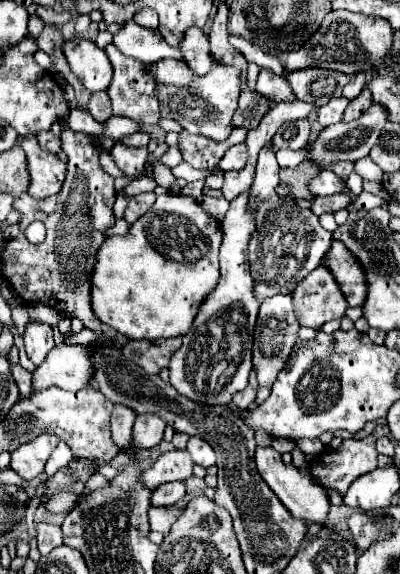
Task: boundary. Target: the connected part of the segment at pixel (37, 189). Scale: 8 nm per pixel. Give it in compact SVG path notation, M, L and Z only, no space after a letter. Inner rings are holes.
M36 135L20 137L20 147L26 153L30 187L28 193L36 199L44 199L56 195L66 177L66 163L60 161L58 155L40 149Z

